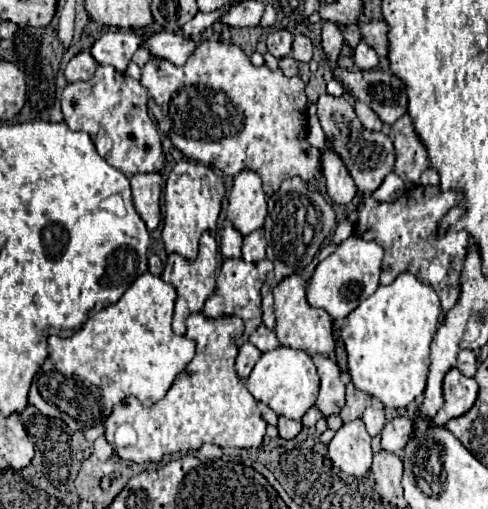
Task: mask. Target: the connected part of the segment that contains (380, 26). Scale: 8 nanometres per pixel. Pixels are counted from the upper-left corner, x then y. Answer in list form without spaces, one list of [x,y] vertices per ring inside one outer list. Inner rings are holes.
[[[372,20],[360,26],[362,38],[378,52],[380,56],[380,66],[386,66],[388,58],[388,24],[384,20]]]

